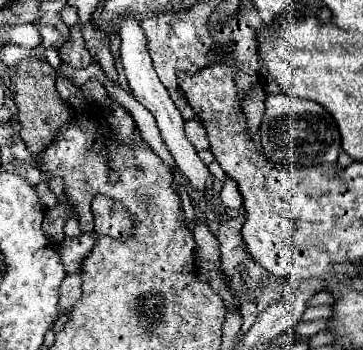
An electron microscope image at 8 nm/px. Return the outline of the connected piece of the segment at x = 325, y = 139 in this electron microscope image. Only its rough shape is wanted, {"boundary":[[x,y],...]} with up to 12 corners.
{"boundary":[[266,97],[260,143],[278,165],[336,163],[340,131],[320,105]]}

